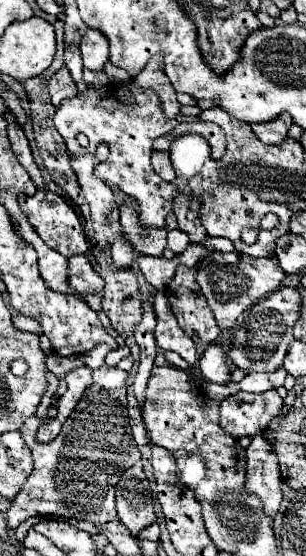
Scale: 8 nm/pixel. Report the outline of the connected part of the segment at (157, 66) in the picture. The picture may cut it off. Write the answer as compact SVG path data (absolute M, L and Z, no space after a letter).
M153 56L143 72L133 80L141 90L153 90L159 96L159 102L163 106L165 118L175 118L179 114L179 102L177 102L177 92L173 90L169 78L165 78L163 72L163 60L161 56Z

